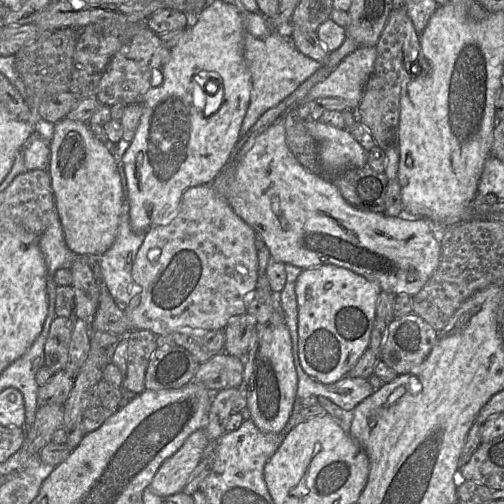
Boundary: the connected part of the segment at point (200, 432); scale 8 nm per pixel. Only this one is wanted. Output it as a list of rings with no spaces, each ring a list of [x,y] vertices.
[[[204,427],[193,432],[182,446],[161,464],[149,485],[150,490],[160,497],[183,491],[192,472],[200,463],[208,443]]]

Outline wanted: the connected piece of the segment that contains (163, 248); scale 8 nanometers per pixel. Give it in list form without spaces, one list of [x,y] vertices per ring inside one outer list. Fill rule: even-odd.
[[[347,36],[337,50],[329,53],[321,68],[277,106],[268,109],[260,116],[249,131],[238,140],[230,154],[229,161],[211,183],[188,188],[183,193],[171,221],[165,225],[156,225],[146,232],[132,266],[132,286],[130,288],[130,301],[140,294],[140,303],[134,308],[128,304],[124,310],[131,330],[144,329],[158,336],[175,331],[224,329],[232,317],[247,311],[248,300],[257,288],[258,263],[255,231],[234,212],[225,199],[234,182],[236,167],[252,147],[258,135],[294,111],[308,91],[316,83],[323,81],[346,56],[357,48],[359,48],[357,42]]]

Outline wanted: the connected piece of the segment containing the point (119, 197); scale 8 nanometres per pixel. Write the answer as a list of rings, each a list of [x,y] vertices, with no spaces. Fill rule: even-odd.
[[[65,117],[47,130],[50,131],[48,173],[66,244],[78,255],[99,257],[114,243],[122,211],[123,189],[117,160],[112,154],[110,146],[100,142],[93,136],[88,123]]]

